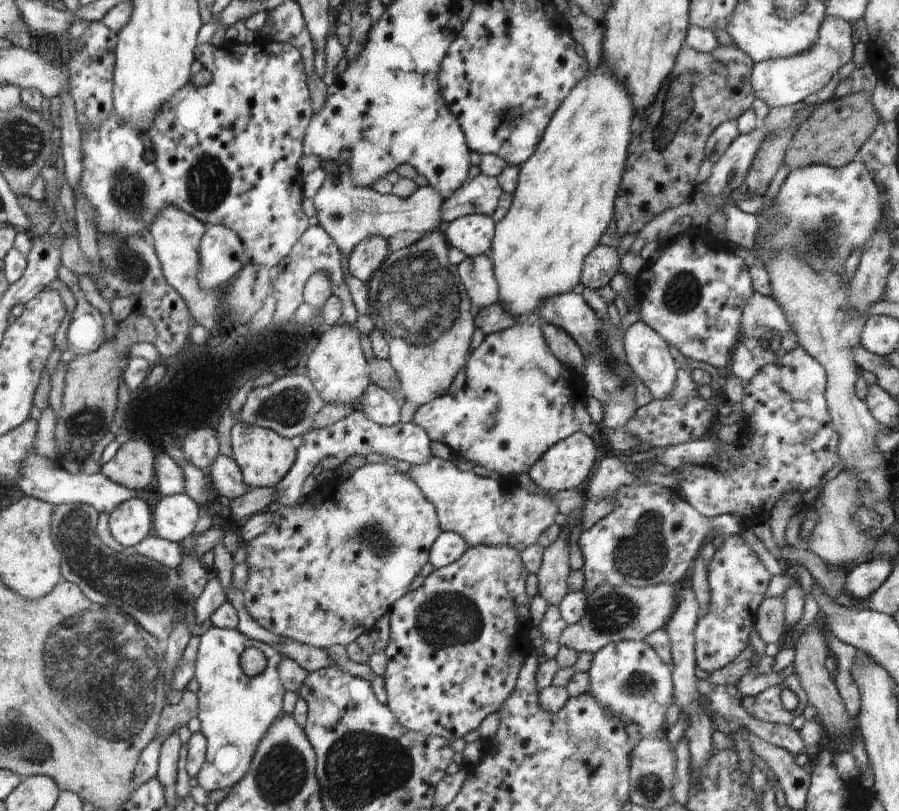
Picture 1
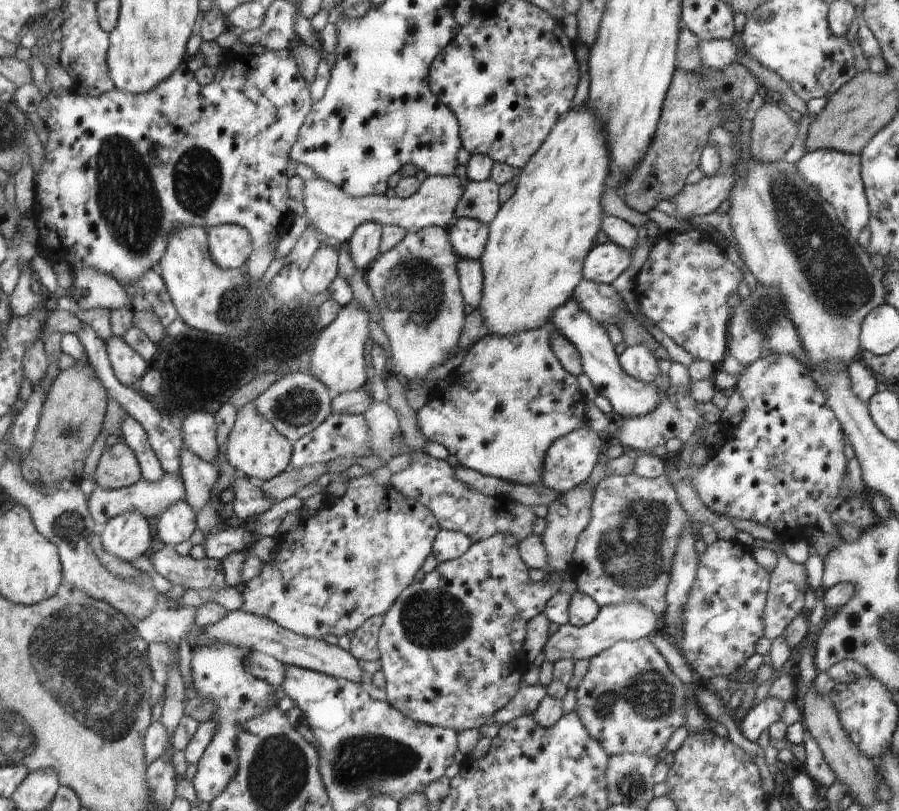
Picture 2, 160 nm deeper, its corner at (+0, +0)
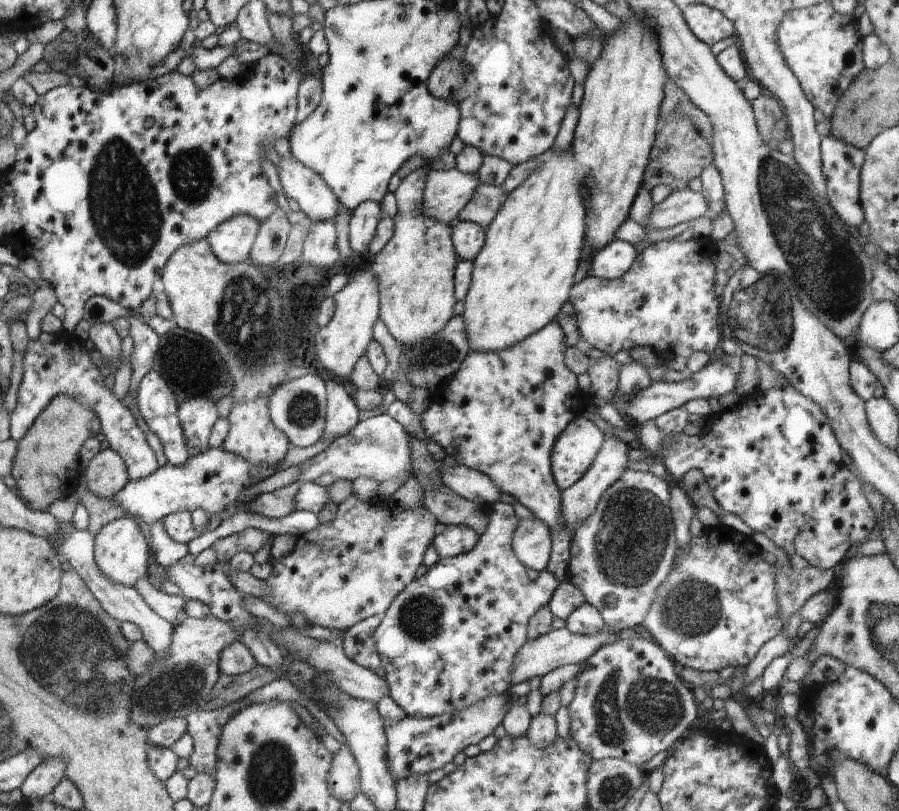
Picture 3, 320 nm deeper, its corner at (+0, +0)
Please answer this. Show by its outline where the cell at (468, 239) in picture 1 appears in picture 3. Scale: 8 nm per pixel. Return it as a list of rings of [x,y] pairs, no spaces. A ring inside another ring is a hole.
[[[455,220],[453,241],[457,253],[464,261],[473,261],[485,246],[488,230],[478,223]]]

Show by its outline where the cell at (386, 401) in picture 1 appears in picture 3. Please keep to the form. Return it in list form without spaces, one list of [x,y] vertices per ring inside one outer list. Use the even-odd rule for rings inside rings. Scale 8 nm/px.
[[[387,412],[360,421],[350,432],[336,437],[325,450],[307,460],[302,466],[298,480],[302,483],[314,482],[322,474],[332,474],[334,479],[353,482],[358,477],[374,479],[378,484],[388,478],[405,481],[412,474],[408,434]]]

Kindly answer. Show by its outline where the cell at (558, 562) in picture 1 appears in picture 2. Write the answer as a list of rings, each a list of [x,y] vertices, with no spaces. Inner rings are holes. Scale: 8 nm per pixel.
[[[582,482],[576,488],[558,493],[552,504],[549,504],[548,514],[545,517],[546,528],[541,534],[549,560],[546,574],[564,573],[564,568],[567,568],[566,564],[573,559],[574,546],[577,546],[578,538],[580,538],[581,533],[589,526],[589,522],[593,518],[591,506],[594,502],[596,490],[597,485],[592,487],[589,482]]]

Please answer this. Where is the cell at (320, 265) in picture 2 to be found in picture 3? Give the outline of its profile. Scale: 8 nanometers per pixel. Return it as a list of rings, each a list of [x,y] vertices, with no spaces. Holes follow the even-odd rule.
[[[334,220],[312,222],[305,235],[301,256],[304,262],[322,268],[331,267],[339,260]]]

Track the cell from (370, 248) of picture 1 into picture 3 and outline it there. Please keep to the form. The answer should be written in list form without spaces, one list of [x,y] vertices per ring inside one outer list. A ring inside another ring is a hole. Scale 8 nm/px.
[[[374,201],[362,202],[353,211],[349,220],[349,243],[355,255],[369,252],[370,241],[383,217],[380,205]]]

